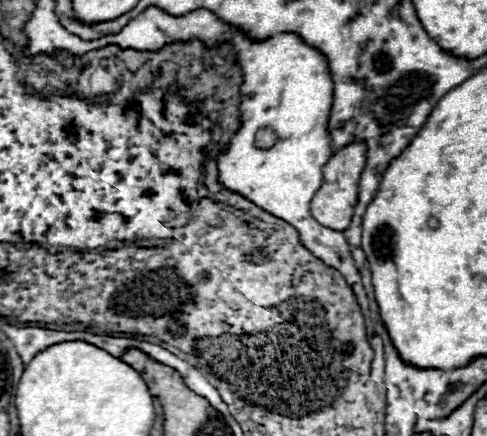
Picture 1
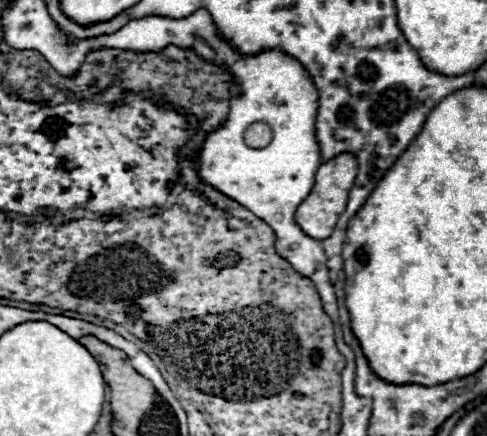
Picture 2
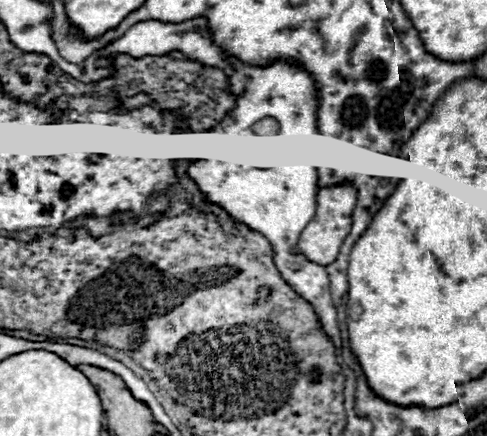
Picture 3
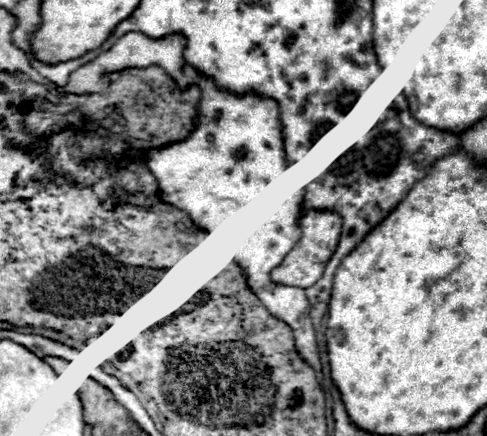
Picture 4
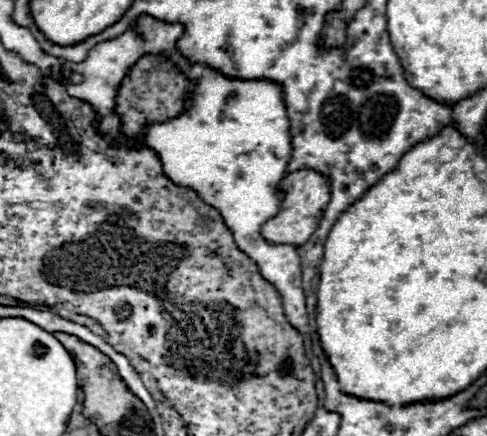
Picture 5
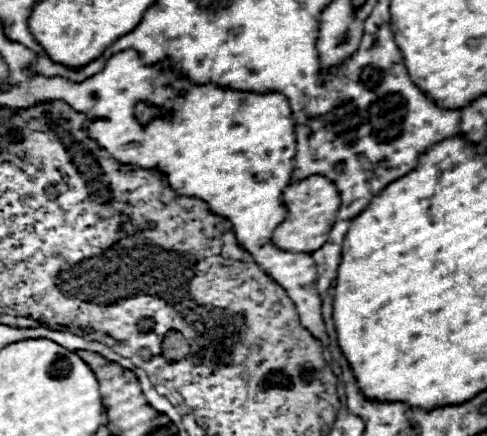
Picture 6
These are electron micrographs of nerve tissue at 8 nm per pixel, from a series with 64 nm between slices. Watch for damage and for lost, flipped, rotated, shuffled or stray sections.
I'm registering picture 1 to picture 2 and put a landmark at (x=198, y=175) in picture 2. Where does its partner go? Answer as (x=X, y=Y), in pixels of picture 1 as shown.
(x=211, y=181)

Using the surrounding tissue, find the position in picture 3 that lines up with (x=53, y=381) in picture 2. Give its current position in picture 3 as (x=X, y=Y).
(x=51, y=403)

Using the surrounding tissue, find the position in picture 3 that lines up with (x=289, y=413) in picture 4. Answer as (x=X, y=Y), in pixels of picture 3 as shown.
(x=305, y=394)

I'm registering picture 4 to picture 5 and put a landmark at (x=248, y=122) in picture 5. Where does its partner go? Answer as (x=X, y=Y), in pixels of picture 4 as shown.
(x=240, y=147)

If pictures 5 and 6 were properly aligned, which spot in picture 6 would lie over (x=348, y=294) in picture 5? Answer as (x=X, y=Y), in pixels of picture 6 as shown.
(x=367, y=293)

